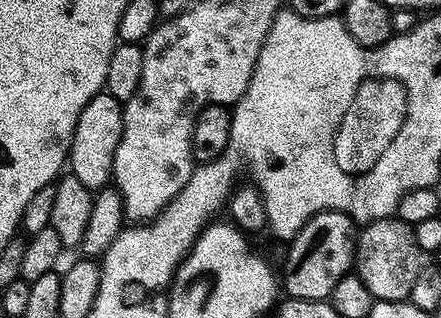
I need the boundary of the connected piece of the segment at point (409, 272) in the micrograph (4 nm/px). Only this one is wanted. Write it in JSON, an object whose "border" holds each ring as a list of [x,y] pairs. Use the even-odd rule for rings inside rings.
{"border":[[[395,216],[377,218],[359,231],[356,240],[354,273],[370,288],[373,299],[382,302],[403,302],[414,288],[414,280],[422,265],[422,251],[412,227]]]}

